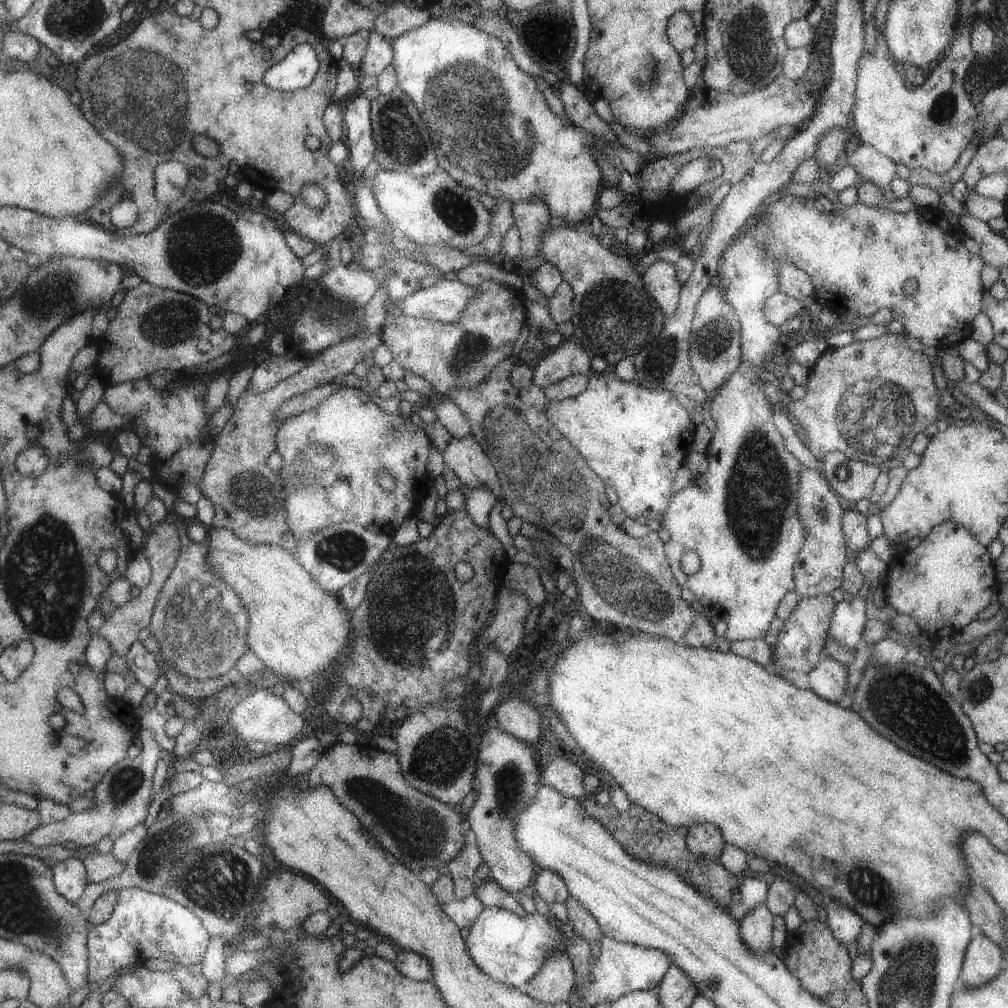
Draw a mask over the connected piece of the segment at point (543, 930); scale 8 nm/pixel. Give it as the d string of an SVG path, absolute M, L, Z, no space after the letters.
M486 907L471 926L467 943L483 973L492 980L519 989L522 984L531 982L552 953L566 950L567 940L559 924L538 911L522 915L508 909Z

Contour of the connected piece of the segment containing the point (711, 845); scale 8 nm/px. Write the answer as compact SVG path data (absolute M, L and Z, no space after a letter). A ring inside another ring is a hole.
M712 823L693 824L685 836L687 847L697 856L718 859L726 846L721 830Z

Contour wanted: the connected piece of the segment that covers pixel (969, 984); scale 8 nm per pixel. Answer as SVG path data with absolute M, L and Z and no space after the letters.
M975 931L966 947L956 988L976 988L990 982L1006 967L1002 949L986 935Z

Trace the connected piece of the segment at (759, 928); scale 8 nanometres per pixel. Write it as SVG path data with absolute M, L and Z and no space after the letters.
M762 903L739 922L743 943L754 953L768 953L774 950L771 946L773 918L774 915Z

